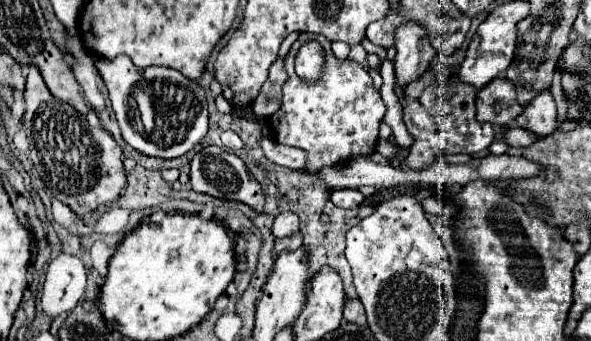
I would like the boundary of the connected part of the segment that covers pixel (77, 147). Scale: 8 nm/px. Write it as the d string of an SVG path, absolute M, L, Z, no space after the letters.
M29 66L25 104L23 122L31 148L29 160L49 192L67 204L77 216L91 214L99 206L115 202L125 188L127 178L123 168L125 156L113 136L99 126L91 126L73 106L53 98L35 66Z

